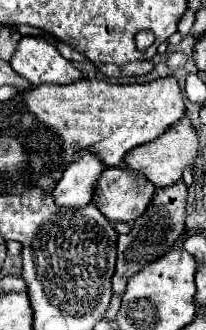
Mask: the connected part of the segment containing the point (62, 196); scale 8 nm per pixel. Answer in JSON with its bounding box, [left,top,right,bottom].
[51,154,107,208]

